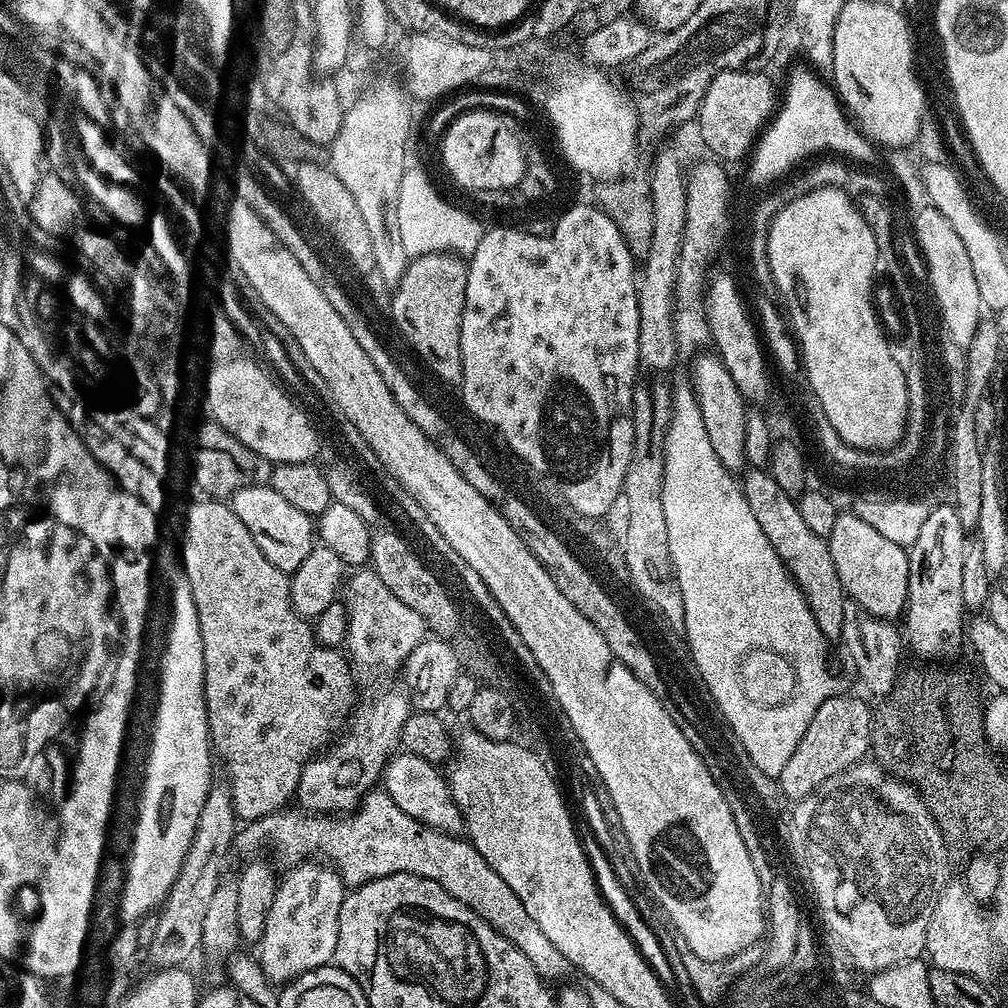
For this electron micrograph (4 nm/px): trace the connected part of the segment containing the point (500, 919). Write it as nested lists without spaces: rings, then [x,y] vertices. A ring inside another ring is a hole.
[[[383,790],[368,792],[360,805],[347,814],[317,814],[296,806],[285,806],[279,812],[247,821],[237,831],[234,844],[237,849],[264,848],[269,844],[276,848],[288,866],[295,865],[298,858],[315,857],[312,855],[317,852],[320,855],[317,857],[336,860],[332,861],[334,867],[349,889],[399,872],[433,880],[446,890],[446,894],[472,908],[474,914],[481,916],[498,934],[518,946],[545,982],[560,980],[573,971],[571,962],[562,958],[558,946],[554,946],[554,942],[542,934],[538,922],[530,918],[526,906],[522,906],[522,898],[502,882],[498,870],[478,854],[471,840],[463,835],[439,832],[418,822],[418,818],[410,818],[410,814],[405,814],[394,798]]]

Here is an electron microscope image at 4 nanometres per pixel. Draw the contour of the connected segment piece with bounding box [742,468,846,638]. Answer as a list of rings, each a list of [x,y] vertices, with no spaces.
[[[753,468],[745,471],[743,476],[742,491],[746,502],[750,502],[750,514],[758,518],[762,534],[770,538],[770,546],[774,546],[778,558],[784,560],[792,579],[802,590],[814,614],[814,622],[818,622],[818,630],[822,630],[826,638],[839,637],[844,625],[846,597],[842,582],[838,578],[838,570],[834,566],[834,558],[830,558],[827,539],[814,534],[814,530],[806,526],[802,514],[798,514],[796,500],[790,494],[786,494],[786,490],[778,486],[778,482],[774,482],[768,471],[763,468]]]

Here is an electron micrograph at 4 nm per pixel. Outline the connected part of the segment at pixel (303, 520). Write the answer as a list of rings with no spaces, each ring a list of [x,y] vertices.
[[[255,484],[238,490],[230,497],[230,503],[234,514],[238,514],[246,530],[250,530],[254,542],[258,542],[258,550],[262,550],[262,554],[266,554],[278,570],[289,574],[296,572],[306,559],[306,554],[310,554],[317,543],[318,532],[313,517],[302,514],[302,510],[286,502],[286,498],[282,498],[282,494],[268,484]]]

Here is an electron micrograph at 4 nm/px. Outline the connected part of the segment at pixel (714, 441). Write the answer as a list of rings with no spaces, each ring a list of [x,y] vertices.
[[[715,354],[697,355],[692,364],[692,381],[690,387],[702,414],[702,422],[706,426],[706,435],[710,438],[710,447],[718,454],[718,462],[729,472],[736,474],[747,465],[746,458],[746,418],[750,408],[744,395],[734,386],[734,378],[730,378],[730,370]]]

